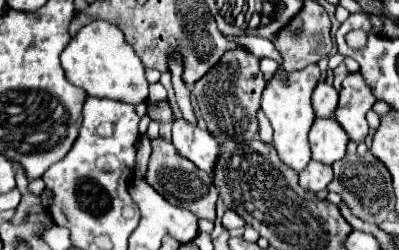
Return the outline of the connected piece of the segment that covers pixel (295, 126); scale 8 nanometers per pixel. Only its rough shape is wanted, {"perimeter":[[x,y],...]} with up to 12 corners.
{"perimeter":[[316,64],[274,76],[262,110],[280,160],[296,172],[310,162],[310,96]]}

